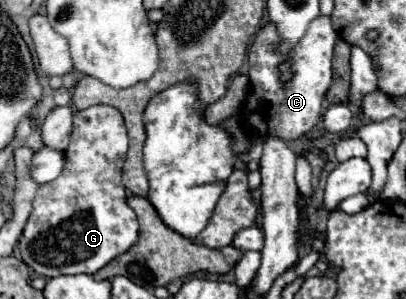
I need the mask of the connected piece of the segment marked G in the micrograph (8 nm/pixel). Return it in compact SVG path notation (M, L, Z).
M91 106L87 110L75 112L71 144L67 148L67 162L61 176L53 182L39 184L37 196L33 200L31 216L23 228L23 234L17 242L21 258L43 278L55 278L61 274L95 274L109 260L123 254L137 240L137 216L127 206L127 192L121 184L121 168L127 152L127 130L123 116L113 106Z

